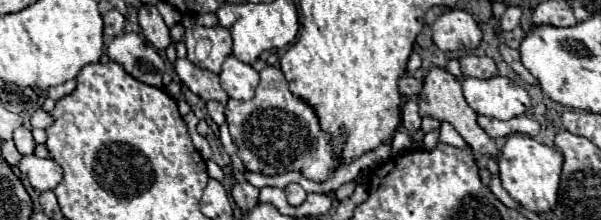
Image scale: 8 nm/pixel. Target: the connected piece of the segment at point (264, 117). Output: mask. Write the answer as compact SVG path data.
M274 66L260 70L260 84L252 100L226 102L226 120L232 140L238 146L238 156L248 172L272 176L298 170L306 178L320 182L340 166L340 160L332 156L328 134L318 126L314 110L306 102L290 94L284 74Z

